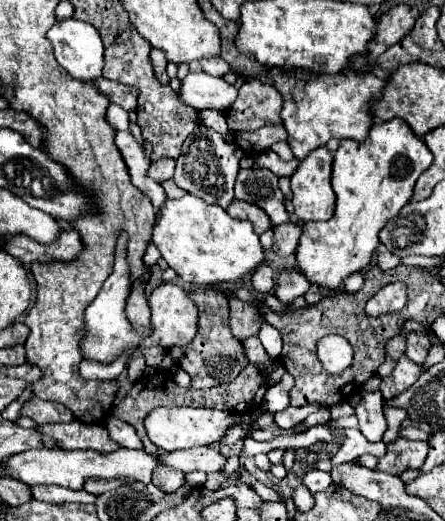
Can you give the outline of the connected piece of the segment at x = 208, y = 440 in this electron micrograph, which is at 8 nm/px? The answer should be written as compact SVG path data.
M157 407L145 417L145 429L149 439L163 451L175 451L175 449L189 449L199 445L211 445L221 439L225 429L235 423L243 421L249 423L249 413L229 413L229 411L217 411L217 409L193 409L193 407Z

